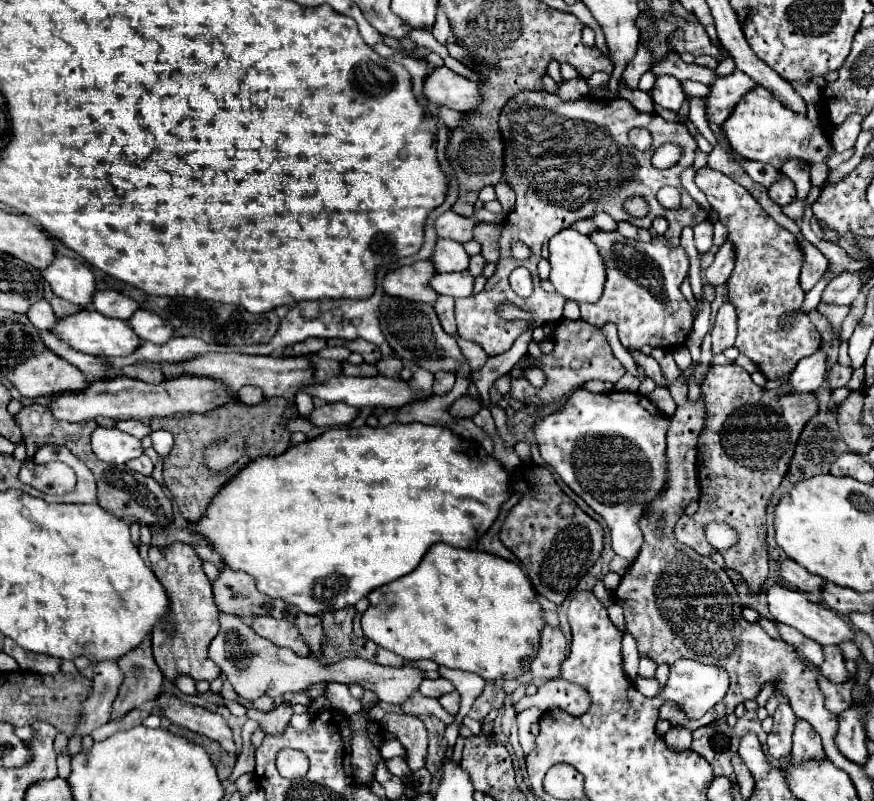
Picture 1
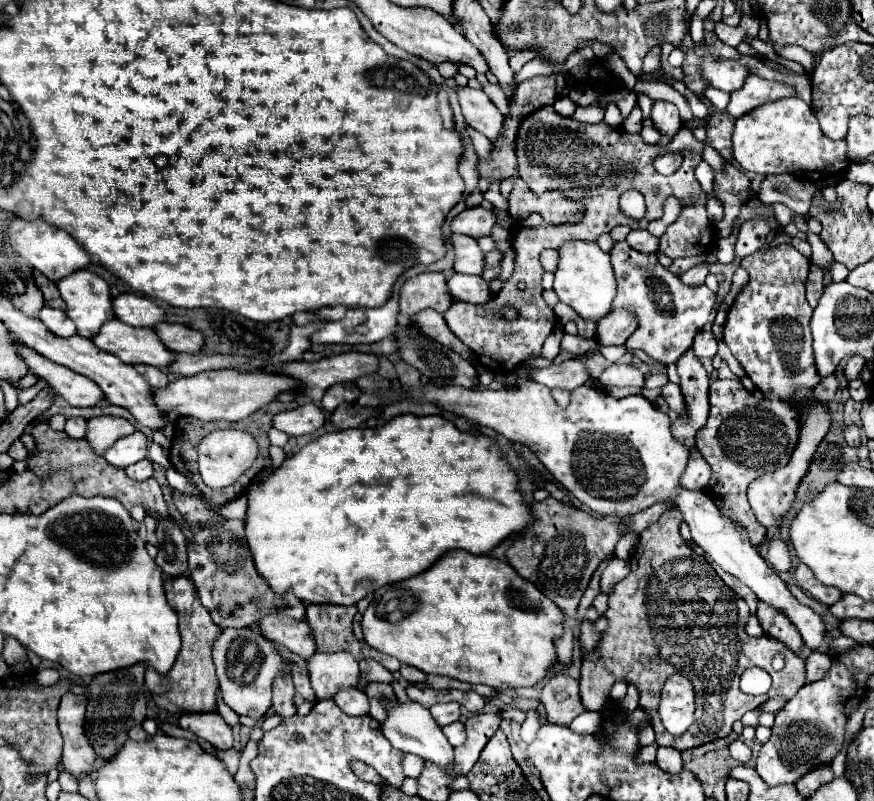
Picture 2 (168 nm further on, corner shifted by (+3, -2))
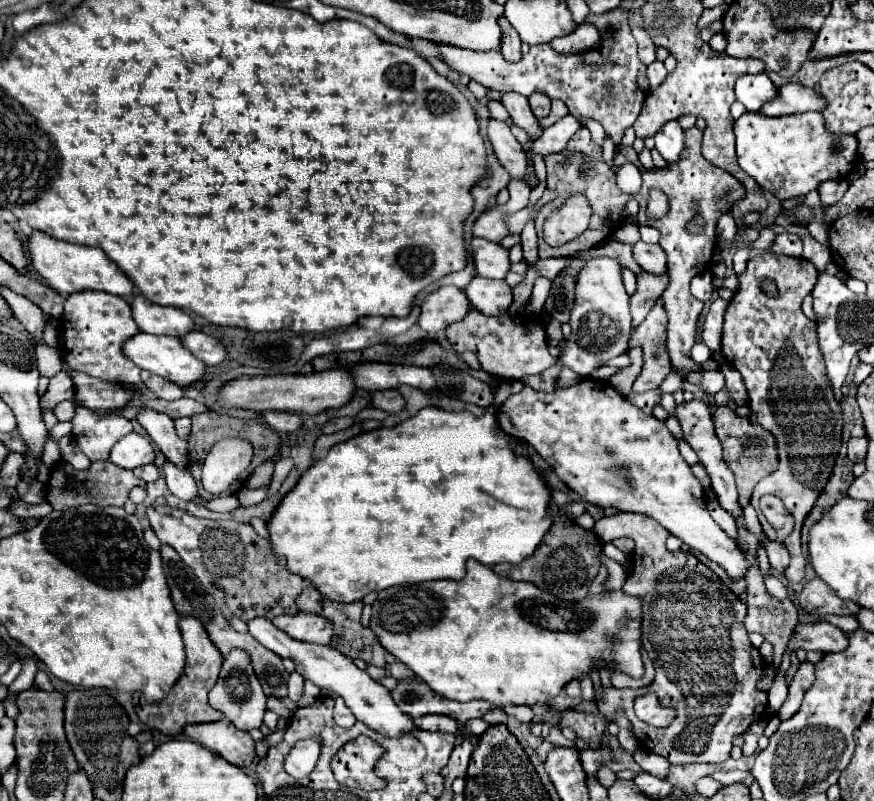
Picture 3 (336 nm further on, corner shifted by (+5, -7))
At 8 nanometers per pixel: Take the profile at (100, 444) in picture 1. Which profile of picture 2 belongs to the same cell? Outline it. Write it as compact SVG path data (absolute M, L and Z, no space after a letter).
M135 430L131 436L119 438L107 452L105 452L105 460L117 468L127 468L143 458L147 458L147 438L143 432Z

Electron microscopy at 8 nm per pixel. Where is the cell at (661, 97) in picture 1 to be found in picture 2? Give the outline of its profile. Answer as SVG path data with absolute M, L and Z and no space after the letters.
M657 100L653 104L653 112L651 112L651 120L655 124L655 128L663 134L663 136L675 136L679 132L679 128L683 126L681 118L679 118L679 110L675 104L671 102L663 102Z

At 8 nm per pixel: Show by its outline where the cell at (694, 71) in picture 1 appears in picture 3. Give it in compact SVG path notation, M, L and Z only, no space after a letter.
M765 73L757 75L741 75L735 83L735 97L741 101L749 111L757 111L763 103L771 101L777 93L777 87Z

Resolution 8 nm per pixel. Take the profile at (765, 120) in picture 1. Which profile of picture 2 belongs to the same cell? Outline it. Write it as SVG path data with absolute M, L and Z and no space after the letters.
M801 98L777 100L763 104L753 112L735 120L733 132L733 156L743 170L771 176L771 174L793 174L807 180L819 182L825 178L837 178L849 166L847 142L829 140L813 116L813 108Z

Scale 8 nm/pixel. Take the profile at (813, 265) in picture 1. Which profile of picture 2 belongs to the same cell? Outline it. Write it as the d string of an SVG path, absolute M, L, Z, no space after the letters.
M813 266L809 272L809 278L807 278L807 300L813 308L817 306L821 292L823 292L823 272L817 266Z

